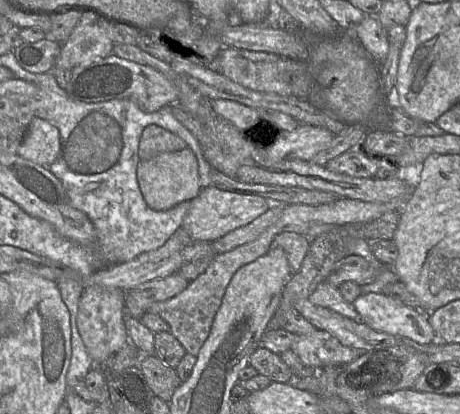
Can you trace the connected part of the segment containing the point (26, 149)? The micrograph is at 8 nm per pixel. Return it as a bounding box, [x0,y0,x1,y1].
[16,117,60,169]

